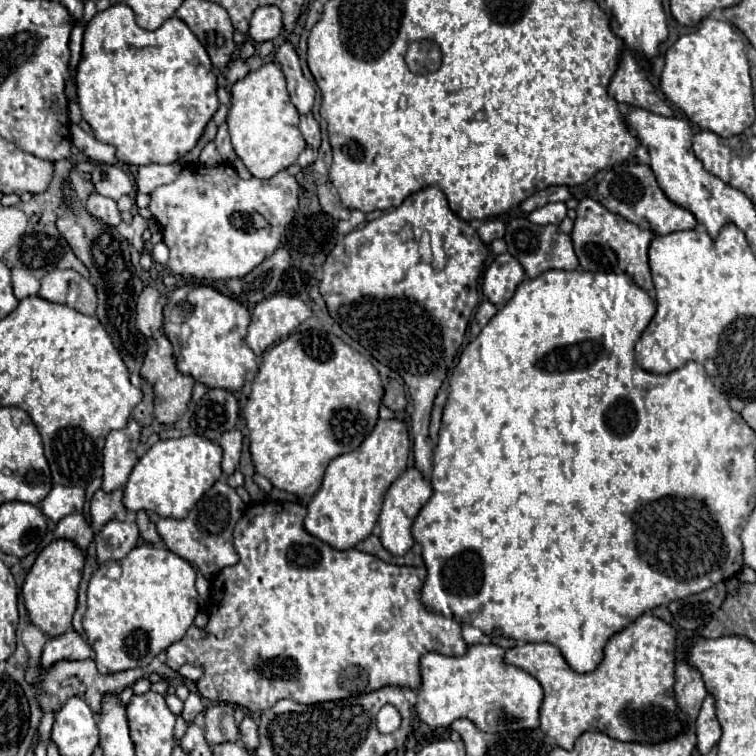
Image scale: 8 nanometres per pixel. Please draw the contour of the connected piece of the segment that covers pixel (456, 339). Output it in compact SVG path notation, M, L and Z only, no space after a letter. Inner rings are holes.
M427 186L405 202L383 216L367 222L363 228L353 230L339 242L327 256L323 264L323 280L321 280L321 296L327 304L331 318L357 340L375 360L395 370L407 384L411 400L413 400L413 414L411 414L411 432L413 432L413 454L415 466L425 474L431 476L431 448L433 442L429 438L429 420L433 400L437 390L441 388L447 372L455 360L457 350L463 344L463 336L467 332L469 320L473 310L479 302L479 276L483 272L483 264L487 258L487 244L481 242L477 232L447 204L445 194L437 186ZM427 230L431 234L431 250L433 262L427 264L419 258L419 236Z

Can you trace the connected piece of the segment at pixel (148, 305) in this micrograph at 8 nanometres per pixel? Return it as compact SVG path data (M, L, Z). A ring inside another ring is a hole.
M147 286L137 300L137 318L135 318L135 326L145 338L151 338L159 332L163 324L161 306L163 306L163 300L159 292Z

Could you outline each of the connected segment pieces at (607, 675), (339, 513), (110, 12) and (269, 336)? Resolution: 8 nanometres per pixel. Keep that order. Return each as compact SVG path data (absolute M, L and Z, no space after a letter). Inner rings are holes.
M643 614L625 630L617 632L607 642L605 658L599 664L599 668L587 674L575 672L553 644L523 644L523 646L509 648L505 654L505 662L523 668L525 672L529 672L533 678L541 682L545 692L543 706L541 706L541 730L565 750L571 750L575 740L587 730L603 732L609 738L621 742L659 744L681 736L689 728L689 716L685 716L679 710L673 690L675 688L675 628L653 614Z
M379 418L373 432L357 450L337 456L327 466L319 492L307 504L305 530L337 550L353 548L365 540L379 520L385 490L407 468L409 446L411 442L405 422Z
M115 4L109 6L107 10L95 14L95 18L87 24L85 28L85 36L83 36L83 54L81 54L81 62L75 71L75 84L77 92L77 100L83 112L83 120L89 122L89 126L93 128L93 134L99 142L111 144L117 148L117 160L123 164L133 164L133 166L145 166L145 164L171 164L177 162L181 156L185 156L201 138L207 122L211 120L211 116L217 112L219 108L219 100L217 100L217 76L211 70L211 60L205 52L205 48L201 46L201 42L195 38L195 34L189 30L189 26L185 22L181 22L177 16L171 16L169 20L163 22L161 28L157 28L155 32L145 32L143 28L137 26L133 10L127 4Z
M297 296L263 298L253 310L245 342L255 354L263 354L275 342L287 338L311 314L313 310Z

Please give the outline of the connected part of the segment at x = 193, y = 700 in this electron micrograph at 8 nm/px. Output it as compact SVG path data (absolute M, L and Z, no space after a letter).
M191 692L189 694L189 698L185 700L185 706L183 706L183 718L185 718L185 722L193 722L193 718L199 714L199 712L203 712L205 710L205 706L203 706L203 702L201 702L201 696L197 694L197 692Z

